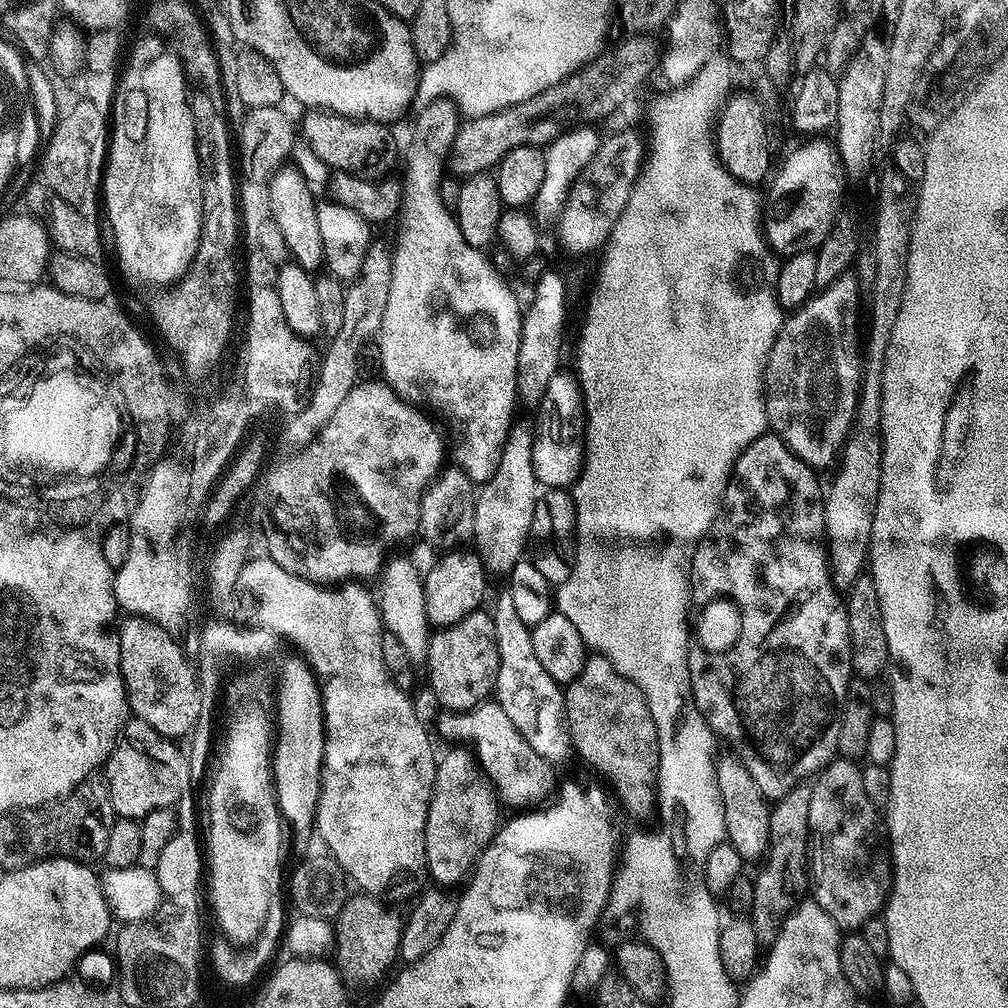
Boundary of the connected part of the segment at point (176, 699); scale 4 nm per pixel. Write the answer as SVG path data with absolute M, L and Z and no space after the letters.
M138 614L128 619L120 632L118 628L118 639L120 673L131 715L158 730L158 734L165 738L187 737L198 720L198 706L201 705L200 676L194 671L193 661L188 661L179 642L158 625L161 623Z

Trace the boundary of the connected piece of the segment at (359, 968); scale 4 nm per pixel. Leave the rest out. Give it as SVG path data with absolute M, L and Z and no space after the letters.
M376 894L349 895L341 908L340 915L334 920L336 947L334 967L341 980L349 989L372 988L384 975L389 975L388 967L397 963L400 950L400 931L404 920L388 904L383 904Z

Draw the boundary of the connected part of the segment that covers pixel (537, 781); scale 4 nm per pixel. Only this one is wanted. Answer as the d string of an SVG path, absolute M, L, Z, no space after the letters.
M485 702L468 712L444 710L439 714L441 716L436 720L436 728L440 731L441 738L453 740L451 743L456 746L468 746L472 743L471 751L488 784L491 785L495 799L505 809L528 810L545 799L543 796L551 790L552 782L556 778L552 773L553 765L546 757L538 754L530 746L530 742L522 738L522 734L518 734L514 722L510 722L510 717L506 715L506 710L502 710L500 704Z

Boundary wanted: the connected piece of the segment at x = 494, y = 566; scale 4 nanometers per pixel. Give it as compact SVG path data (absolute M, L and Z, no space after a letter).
M513 423L508 431L506 446L502 446L502 462L498 462L498 470L494 470L494 478L479 485L472 540L476 555L489 573L511 573L513 566L522 559L529 547L534 522L534 506L538 499L538 485L532 465L535 441L531 423Z

